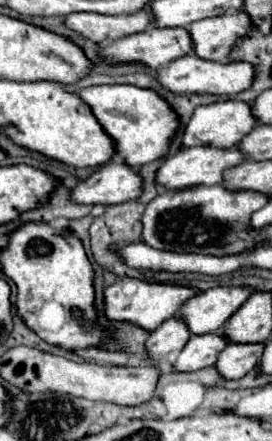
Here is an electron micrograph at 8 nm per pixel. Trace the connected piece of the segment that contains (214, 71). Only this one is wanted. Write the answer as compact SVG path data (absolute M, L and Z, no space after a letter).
M184 55L176 61L170 61L166 67L160 67L156 71L158 83L172 91L172 93L208 93L208 95L234 95L252 85L254 79L254 67L248 63L216 63L216 61L206 61L196 55Z

